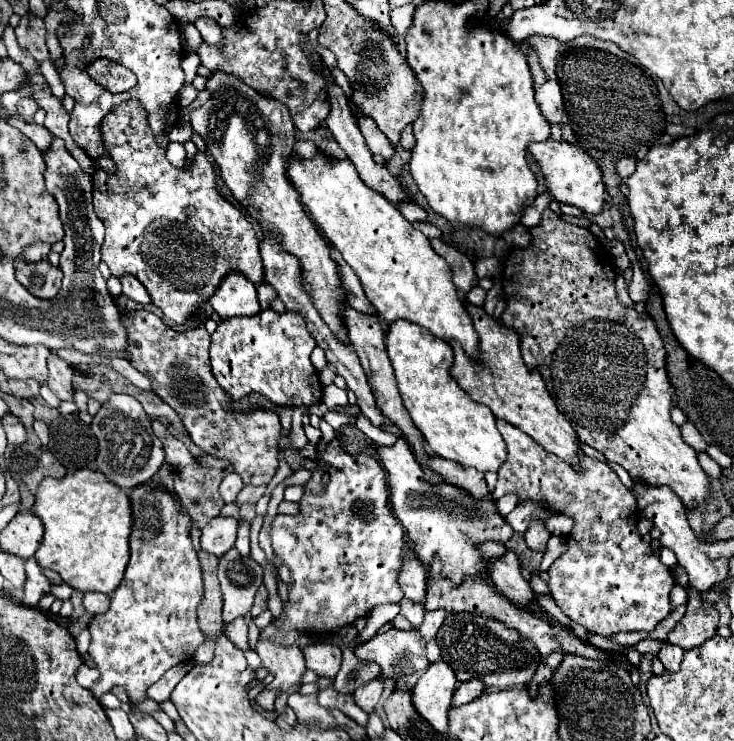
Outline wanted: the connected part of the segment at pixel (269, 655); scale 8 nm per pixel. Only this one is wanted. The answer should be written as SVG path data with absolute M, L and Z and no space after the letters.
M260 637L256 643L256 653L262 659L262 665L270 671L272 681L266 689L278 687L280 691L290 689L292 685L302 681L302 673L306 669L304 655L298 645L280 645L272 639Z

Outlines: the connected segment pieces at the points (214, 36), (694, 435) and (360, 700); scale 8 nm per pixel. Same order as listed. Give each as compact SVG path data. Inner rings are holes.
M200 17L194 21L196 29L200 31L202 39L208 43L208 45L222 45L222 31L220 31L220 25L214 21L214 19L208 19L208 17Z
M686 421L686 423L680 425L680 433L682 433L682 439L684 439L690 447L694 447L696 451L706 451L708 445L704 443L702 435L698 433L698 429L696 429L690 421Z
M372 679L368 683L364 683L362 687L358 687L354 691L354 701L360 709L364 709L366 713L372 713L378 699L382 695L382 681L380 679Z

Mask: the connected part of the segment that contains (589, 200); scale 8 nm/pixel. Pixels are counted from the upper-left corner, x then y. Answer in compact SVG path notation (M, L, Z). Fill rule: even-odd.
M548 137L546 141L542 143L532 143L528 147L530 155L536 159L542 175L544 175L544 181L546 181L546 189L554 195L556 201L564 201L564 203L570 203L582 211L588 211L588 213L600 213L602 211L602 205L604 205L604 181L602 181L602 173L596 165L596 161L586 153L582 151L578 145L572 145L564 139L556 141L552 137Z

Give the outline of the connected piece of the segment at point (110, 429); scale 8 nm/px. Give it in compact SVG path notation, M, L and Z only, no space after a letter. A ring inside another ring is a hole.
M112 393L110 399L102 403L100 411L94 415L90 427L98 439L98 471L102 471L108 481L116 483L118 487L138 487L150 481L164 465L162 443L150 427L150 417L134 397Z

